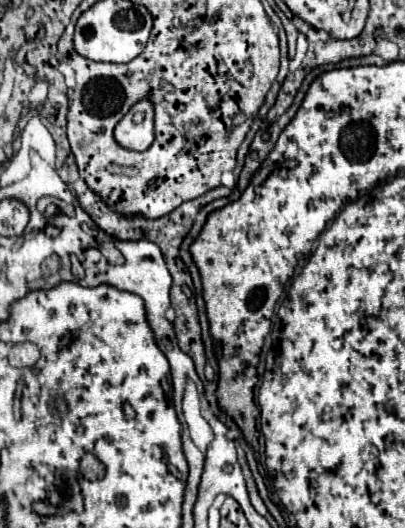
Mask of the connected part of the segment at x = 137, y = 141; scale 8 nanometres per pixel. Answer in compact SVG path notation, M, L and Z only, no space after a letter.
M142 99L130 107L122 121L114 129L116 141L134 151L144 151L154 141L154 105L150 99Z

